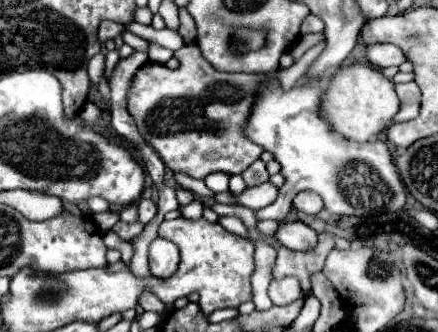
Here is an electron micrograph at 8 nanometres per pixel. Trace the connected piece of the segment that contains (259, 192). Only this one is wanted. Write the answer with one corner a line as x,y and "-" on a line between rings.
265,182
261,186
255,186
255,188
247,188
243,190
241,194
232,194
235,198
235,202
241,206
247,206
251,210
259,210
259,208
265,208
269,204
275,202
277,198
277,188
271,184
271,182

